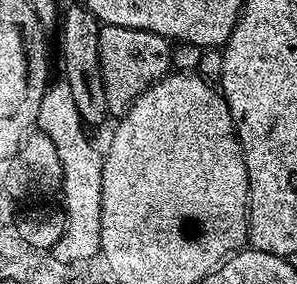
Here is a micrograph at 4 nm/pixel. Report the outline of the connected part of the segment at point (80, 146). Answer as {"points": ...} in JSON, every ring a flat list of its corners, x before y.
{"points":[[63,78,51,83,40,101,37,131,43,132,56,148,63,168,60,195,66,203,64,213,66,225,63,236,52,249,55,260,69,266,75,266,81,260,90,260,97,257,102,251,100,242,100,198,102,197,102,161,101,151,94,149,92,141,86,137,87,129,84,127,76,105,72,102,71,87]]}

